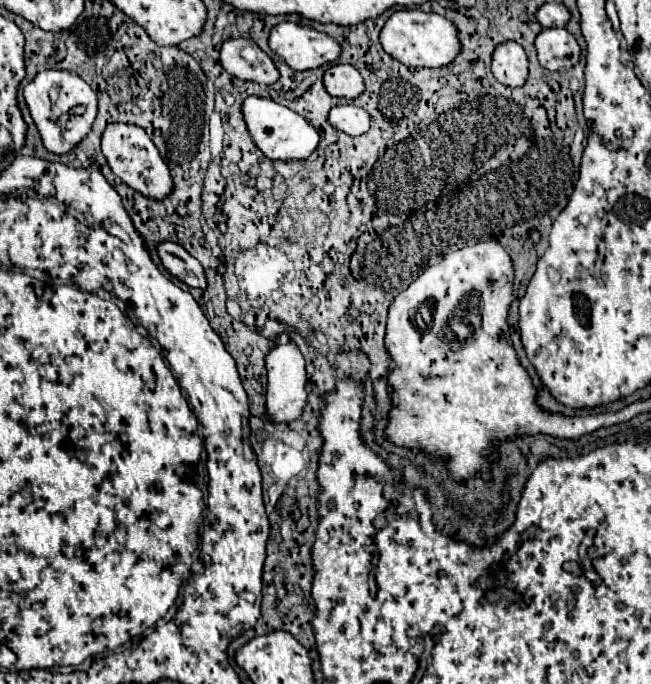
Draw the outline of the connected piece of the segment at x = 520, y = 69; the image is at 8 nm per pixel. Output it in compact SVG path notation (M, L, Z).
M505 42L497 46L493 54L491 72L501 84L509 88L519 88L527 82L527 74L529 74L527 64L529 62L525 50L517 42Z

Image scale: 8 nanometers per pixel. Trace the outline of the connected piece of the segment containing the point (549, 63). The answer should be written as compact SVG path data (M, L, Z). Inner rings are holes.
M547 28L535 40L539 64L551 72L569 70L579 62L581 48L565 28Z

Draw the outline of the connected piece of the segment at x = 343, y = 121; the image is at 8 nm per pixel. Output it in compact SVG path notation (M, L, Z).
M345 104L345 106L335 106L329 112L329 122L349 134L349 136L361 136L371 128L371 116L367 110L355 106L355 104Z

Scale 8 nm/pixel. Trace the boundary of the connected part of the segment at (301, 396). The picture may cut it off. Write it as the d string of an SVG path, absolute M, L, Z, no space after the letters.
M289 340L285 344L277 344L275 348L271 348L271 352L265 356L265 366L267 366L267 416L273 422L297 420L307 402L305 360L297 344Z

